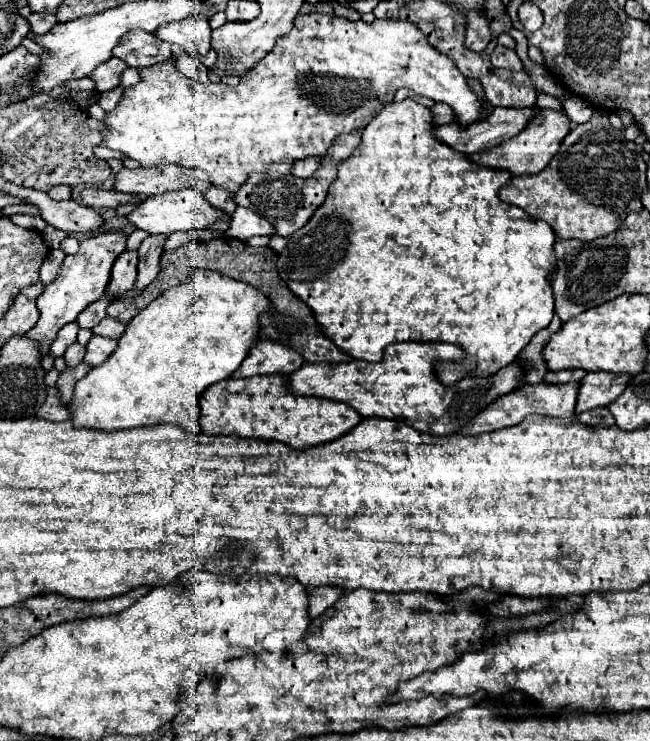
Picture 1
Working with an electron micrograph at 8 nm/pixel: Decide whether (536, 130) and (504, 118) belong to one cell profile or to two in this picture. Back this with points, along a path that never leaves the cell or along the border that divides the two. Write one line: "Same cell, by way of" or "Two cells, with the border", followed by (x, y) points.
Two cells, with the border (471, 155), (495, 148), (504, 140), (510, 140), (510, 138), (517, 136), (528, 125), (530, 118), (533, 116), (534, 108)

